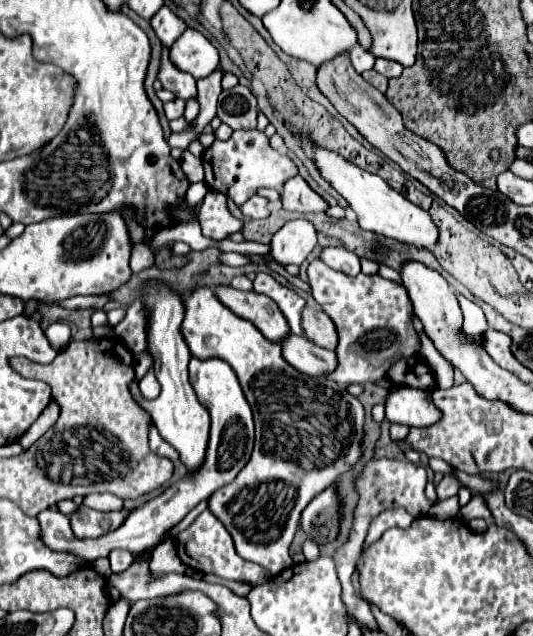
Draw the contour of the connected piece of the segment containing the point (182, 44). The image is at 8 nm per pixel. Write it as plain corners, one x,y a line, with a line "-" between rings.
187,27
171,47
171,61
175,67
201,79
219,67
219,53
205,35

